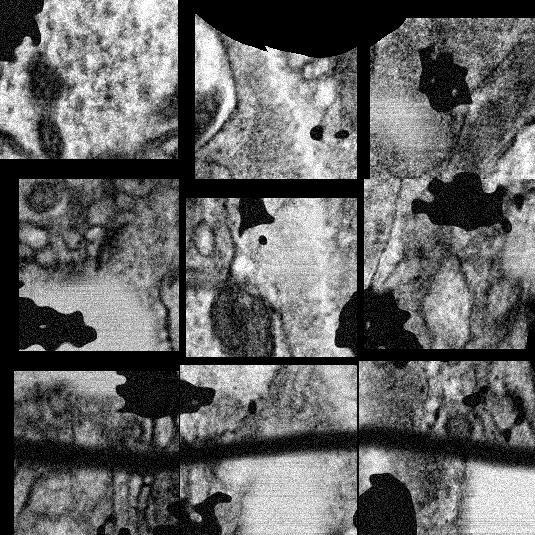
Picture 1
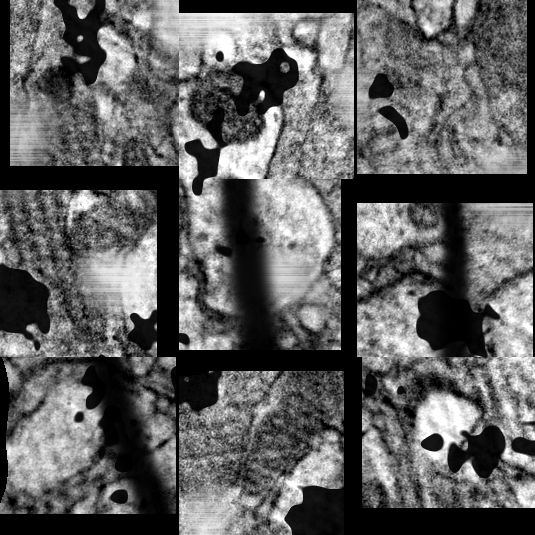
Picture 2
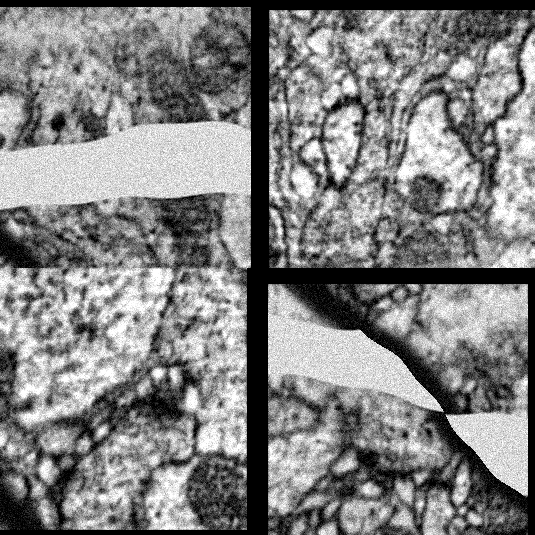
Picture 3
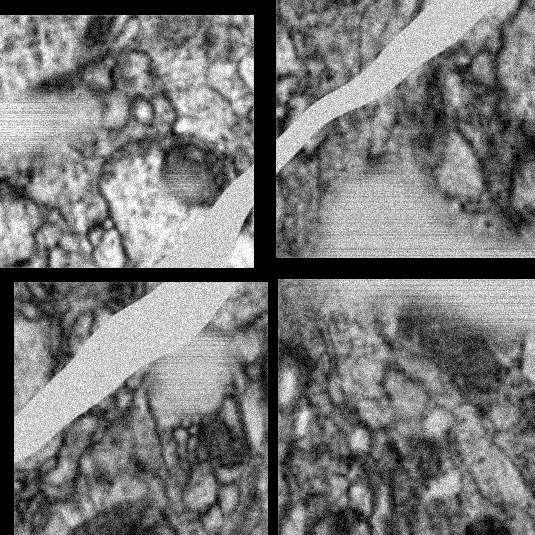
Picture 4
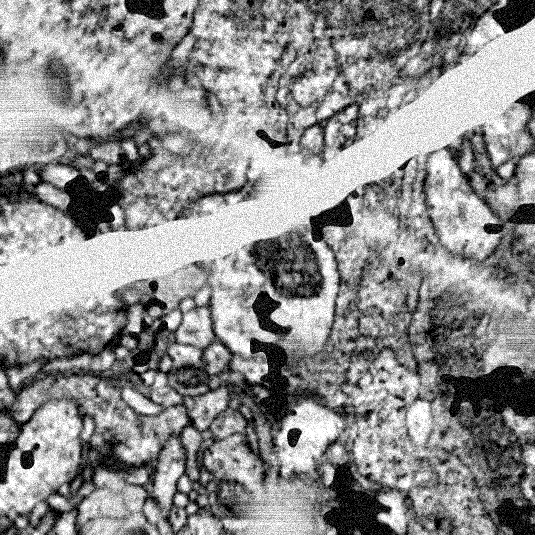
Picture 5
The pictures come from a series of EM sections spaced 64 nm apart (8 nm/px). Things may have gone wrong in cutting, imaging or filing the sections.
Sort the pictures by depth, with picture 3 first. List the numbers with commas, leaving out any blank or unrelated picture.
3, 5, 2, 1, 4

